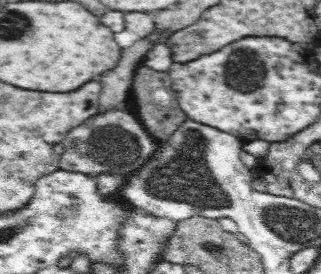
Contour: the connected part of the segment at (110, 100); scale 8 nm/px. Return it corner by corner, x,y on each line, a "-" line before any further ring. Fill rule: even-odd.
141,39
133,43
131,47
123,49
117,67
101,75
99,81
103,85
103,91
99,97
99,113
107,113
111,109
121,108
128,104
133,71
135,67
140,67
139,61
143,61
146,58
145,55
151,51
143,47
151,47
147,39

